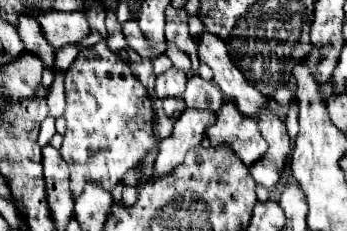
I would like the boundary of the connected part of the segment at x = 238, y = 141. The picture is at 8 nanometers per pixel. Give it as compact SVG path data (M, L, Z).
M225 101L223 107L215 113L215 123L207 127L207 135L213 147L223 141L229 143L233 153L245 165L255 163L267 151L267 141L259 133L257 121L239 113L233 101Z

